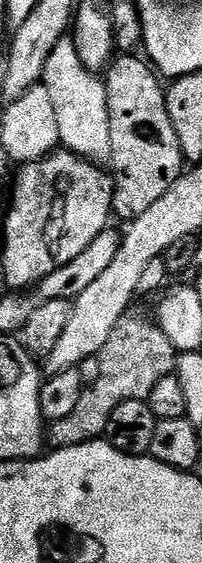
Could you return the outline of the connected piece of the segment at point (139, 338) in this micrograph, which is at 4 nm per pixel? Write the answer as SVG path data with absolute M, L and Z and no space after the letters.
M130 312L120 320L120 324L116 324L116 328L112 328L112 336L108 336L108 344L104 344L104 348L98 353L96 365L98 375L91 386L89 383L83 389L76 409L64 416L64 420L49 423L48 442L55 450L93 442L105 435L112 412L116 412L116 408L120 408L124 400L147 401L152 388L156 388L156 383L164 380L164 376L175 373L176 351L172 340L168 340L157 321L150 319L149 322Z

